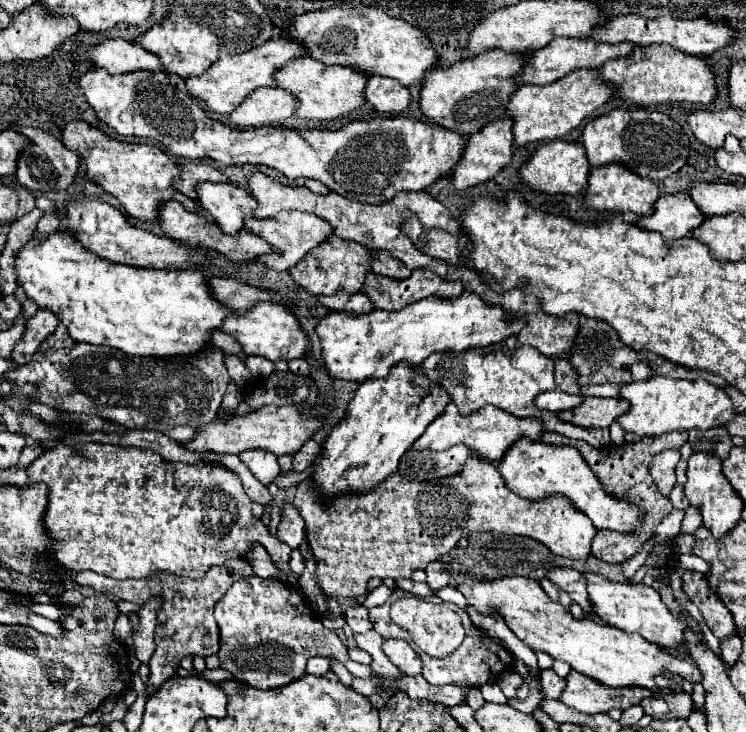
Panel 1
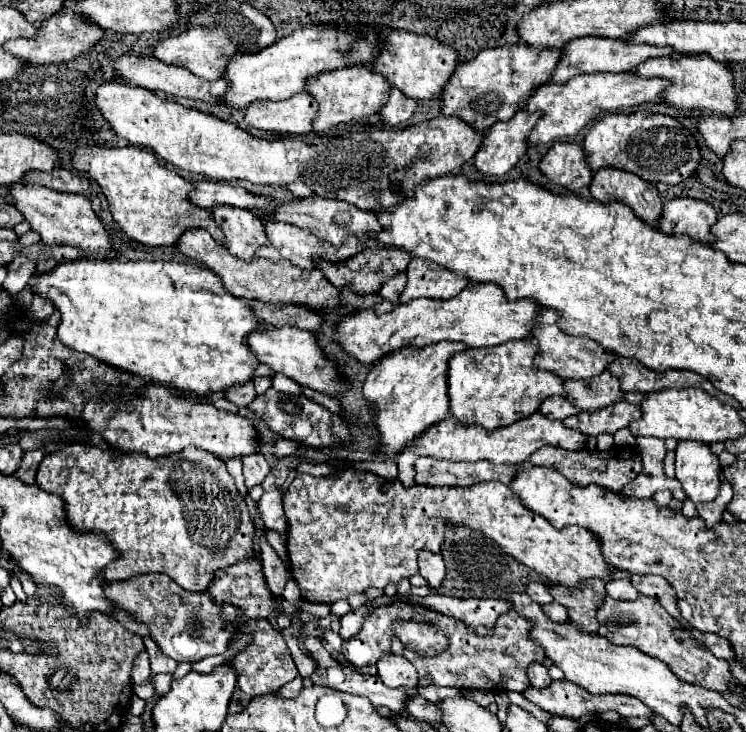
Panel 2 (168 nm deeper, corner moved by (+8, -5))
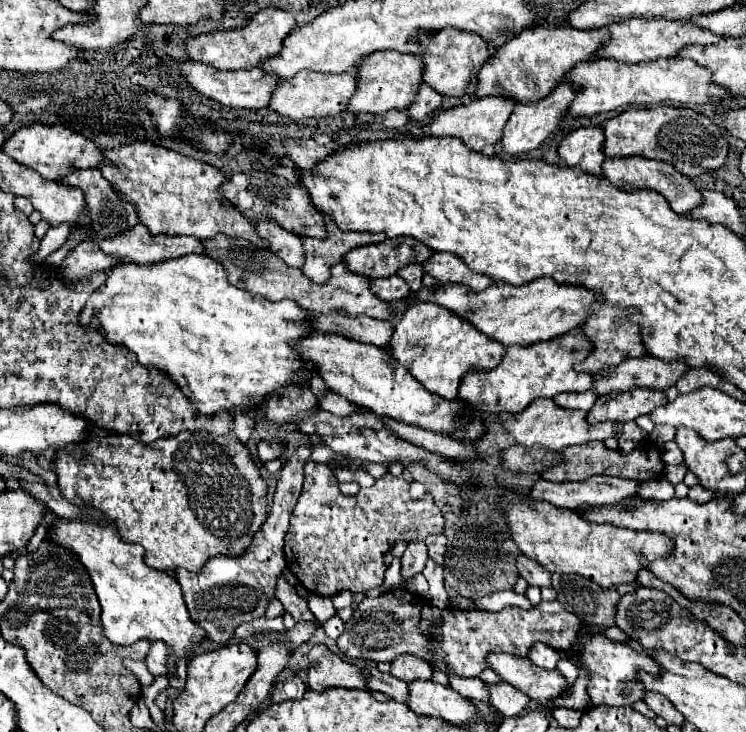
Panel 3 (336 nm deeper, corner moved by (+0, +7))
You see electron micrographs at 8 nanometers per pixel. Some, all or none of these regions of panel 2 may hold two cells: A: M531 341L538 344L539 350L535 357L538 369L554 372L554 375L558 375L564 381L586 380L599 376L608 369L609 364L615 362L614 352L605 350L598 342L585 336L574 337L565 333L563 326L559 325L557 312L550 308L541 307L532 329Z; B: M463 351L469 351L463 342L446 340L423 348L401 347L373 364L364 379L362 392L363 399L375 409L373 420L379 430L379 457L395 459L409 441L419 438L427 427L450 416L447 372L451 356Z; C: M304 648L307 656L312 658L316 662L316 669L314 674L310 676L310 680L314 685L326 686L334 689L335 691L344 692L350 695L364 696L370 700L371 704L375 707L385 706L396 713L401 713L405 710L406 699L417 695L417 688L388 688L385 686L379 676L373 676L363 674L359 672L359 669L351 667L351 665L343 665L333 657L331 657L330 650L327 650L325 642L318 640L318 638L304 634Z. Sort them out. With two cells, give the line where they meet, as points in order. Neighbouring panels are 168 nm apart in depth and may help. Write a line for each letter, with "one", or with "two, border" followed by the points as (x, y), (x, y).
A: one
B: one
C: one

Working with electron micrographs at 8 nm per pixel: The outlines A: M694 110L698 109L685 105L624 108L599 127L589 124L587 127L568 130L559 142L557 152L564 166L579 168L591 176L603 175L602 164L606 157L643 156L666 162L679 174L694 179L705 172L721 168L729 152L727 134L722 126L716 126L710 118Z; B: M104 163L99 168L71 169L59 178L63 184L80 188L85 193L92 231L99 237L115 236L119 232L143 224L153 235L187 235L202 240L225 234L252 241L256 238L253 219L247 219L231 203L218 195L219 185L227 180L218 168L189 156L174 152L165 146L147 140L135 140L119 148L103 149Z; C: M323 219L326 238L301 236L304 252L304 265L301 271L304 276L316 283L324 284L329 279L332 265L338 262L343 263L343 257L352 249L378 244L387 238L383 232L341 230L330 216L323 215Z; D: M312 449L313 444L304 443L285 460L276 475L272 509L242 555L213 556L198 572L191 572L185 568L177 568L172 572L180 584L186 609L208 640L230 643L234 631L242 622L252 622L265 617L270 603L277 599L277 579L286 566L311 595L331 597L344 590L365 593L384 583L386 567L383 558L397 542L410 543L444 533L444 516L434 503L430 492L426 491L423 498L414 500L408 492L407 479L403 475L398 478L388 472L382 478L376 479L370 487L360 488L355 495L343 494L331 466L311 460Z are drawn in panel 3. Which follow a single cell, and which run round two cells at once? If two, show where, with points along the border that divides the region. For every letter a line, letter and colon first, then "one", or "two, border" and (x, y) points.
A: two, border (600, 126), (604, 136), (602, 150), (607, 156)
B: two, border (99, 168), (101, 175), (111, 187), (131, 203), (139, 222)
C: one
D: two, border (310, 458), (303, 466), (303, 482), (284, 536), (283, 554), (287, 565)

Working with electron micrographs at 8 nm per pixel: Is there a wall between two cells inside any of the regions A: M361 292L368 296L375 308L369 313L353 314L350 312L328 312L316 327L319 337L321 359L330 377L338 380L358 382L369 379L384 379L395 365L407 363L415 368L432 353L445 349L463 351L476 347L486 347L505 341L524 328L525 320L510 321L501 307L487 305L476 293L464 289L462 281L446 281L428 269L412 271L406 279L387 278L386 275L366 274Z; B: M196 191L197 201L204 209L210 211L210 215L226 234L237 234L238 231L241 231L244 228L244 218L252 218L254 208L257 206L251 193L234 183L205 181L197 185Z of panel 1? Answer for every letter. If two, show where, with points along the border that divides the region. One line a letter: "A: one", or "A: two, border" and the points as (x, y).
A: two, border (465, 290), (455, 298), (426, 296), (397, 310), (375, 308)
B: one

